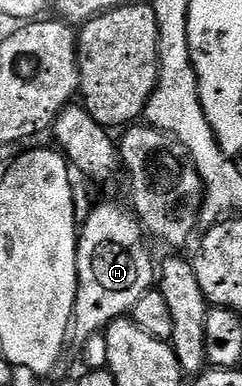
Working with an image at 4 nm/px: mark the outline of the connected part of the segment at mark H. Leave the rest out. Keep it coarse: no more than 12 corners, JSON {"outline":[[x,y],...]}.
{"outline":[[152,125],[119,139],[129,199],[84,216],[78,344],[154,290],[145,231],[181,247],[205,183]]}

